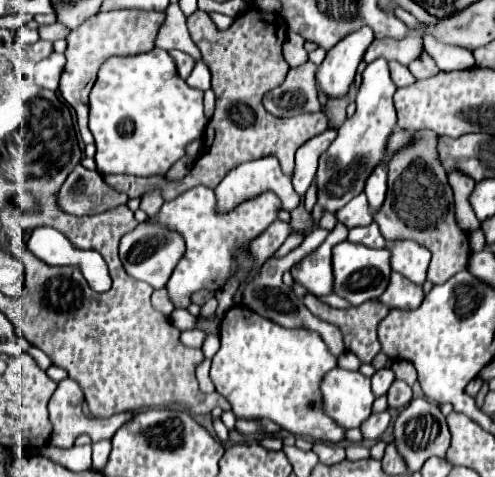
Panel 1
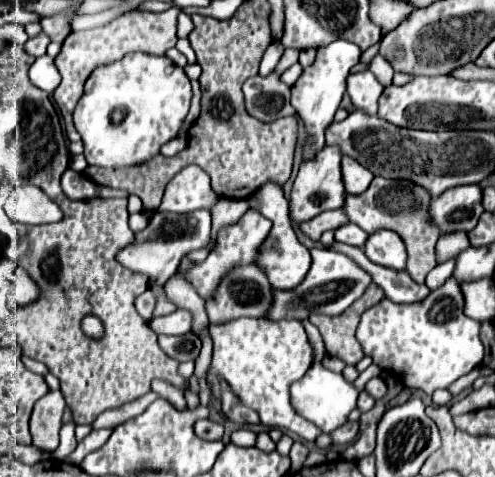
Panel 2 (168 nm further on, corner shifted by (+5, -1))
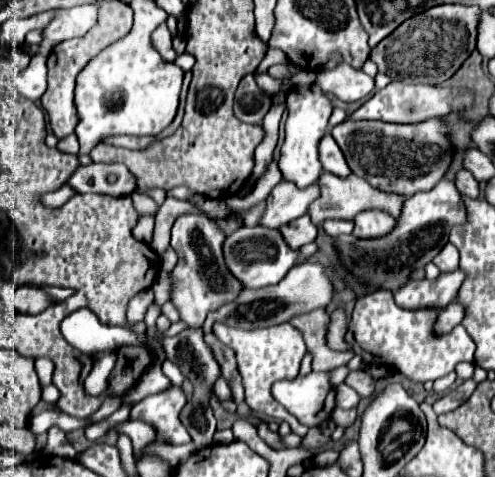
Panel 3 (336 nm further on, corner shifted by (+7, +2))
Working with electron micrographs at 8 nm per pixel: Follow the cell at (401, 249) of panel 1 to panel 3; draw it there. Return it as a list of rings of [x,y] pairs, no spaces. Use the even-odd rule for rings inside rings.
[[[359,211],[353,223],[355,223],[353,235],[357,235],[359,239],[369,239],[387,235],[393,229],[395,219],[385,211]]]

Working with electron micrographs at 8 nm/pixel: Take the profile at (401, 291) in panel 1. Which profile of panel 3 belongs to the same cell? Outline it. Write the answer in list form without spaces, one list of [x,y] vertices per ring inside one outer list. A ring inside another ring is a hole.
[[[463,271],[439,275],[433,281],[409,281],[395,293],[395,303],[403,309],[437,309],[443,311],[457,295],[465,279]]]

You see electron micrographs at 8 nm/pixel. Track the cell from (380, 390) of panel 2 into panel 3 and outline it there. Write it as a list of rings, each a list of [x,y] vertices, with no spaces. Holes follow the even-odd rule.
[[[351,371],[347,377],[345,377],[345,383],[349,387],[353,387],[361,397],[371,397],[373,395],[373,377],[367,373],[367,371]]]

